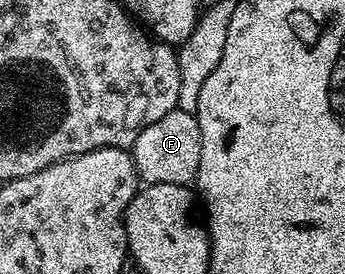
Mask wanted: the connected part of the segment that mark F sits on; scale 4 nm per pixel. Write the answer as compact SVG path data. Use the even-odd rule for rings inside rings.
M179 110L158 118L133 142L132 161L136 175L144 184L191 185L198 174L198 162L202 158L202 138L195 115Z

